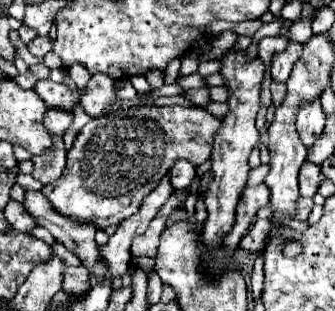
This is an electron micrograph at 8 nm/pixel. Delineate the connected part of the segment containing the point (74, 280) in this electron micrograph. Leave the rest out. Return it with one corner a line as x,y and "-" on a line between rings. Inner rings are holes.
68,266
64,272
62,290
70,294
82,294
82,290
86,290
86,274
88,274
88,268
84,266

